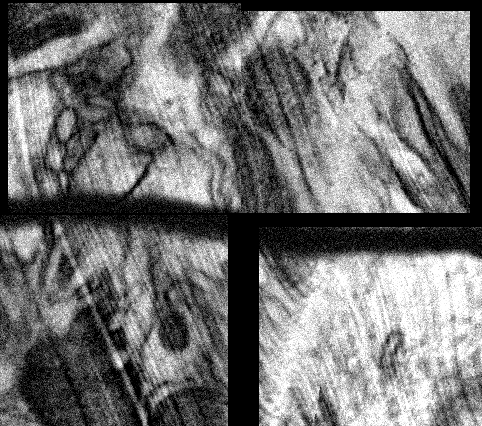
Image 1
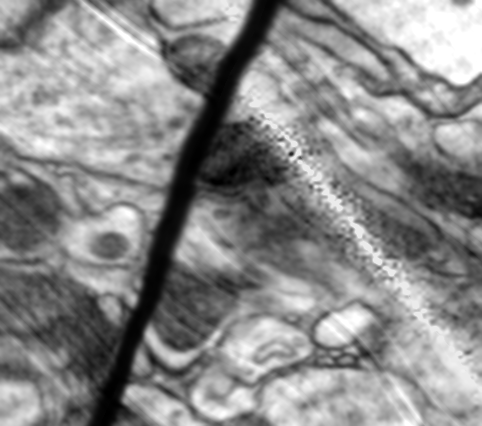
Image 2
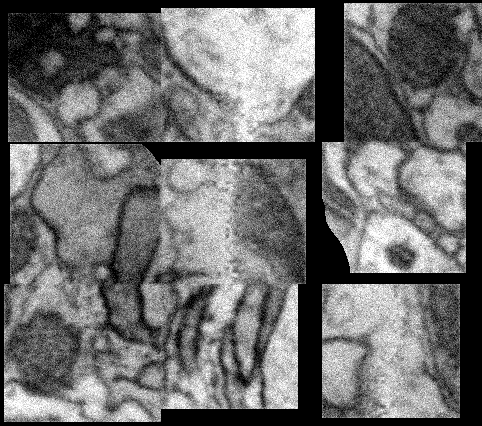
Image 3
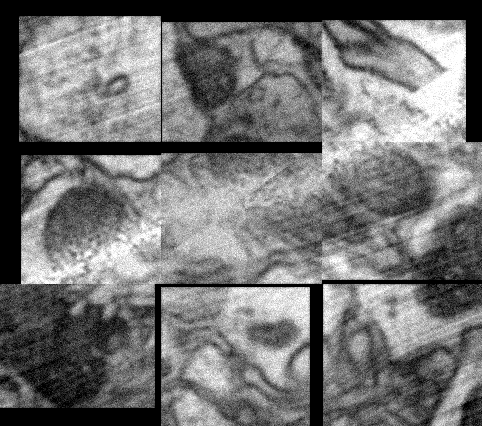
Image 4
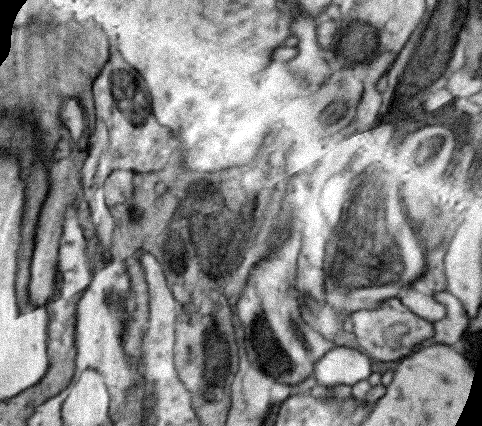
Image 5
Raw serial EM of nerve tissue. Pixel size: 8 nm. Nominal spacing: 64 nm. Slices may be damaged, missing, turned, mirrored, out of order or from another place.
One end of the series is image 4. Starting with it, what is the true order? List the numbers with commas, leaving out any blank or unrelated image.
4, 1, 3, 2, 5

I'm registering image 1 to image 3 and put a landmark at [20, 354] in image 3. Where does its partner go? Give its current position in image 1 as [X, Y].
[253, 93]

